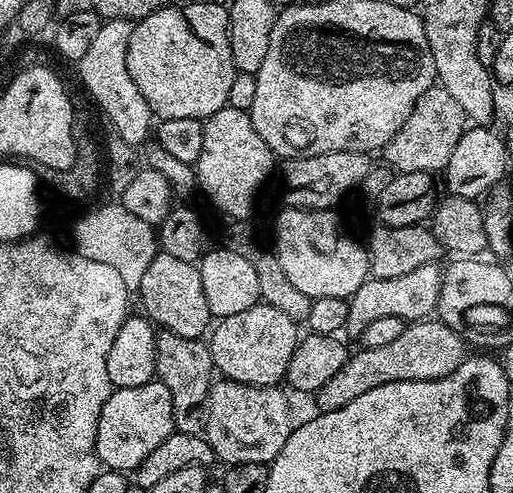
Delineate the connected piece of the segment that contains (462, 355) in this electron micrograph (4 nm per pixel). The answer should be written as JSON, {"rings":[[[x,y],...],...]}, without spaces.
{"rings":[[[437,318],[413,321],[400,334],[400,338],[388,345],[360,348],[356,354],[351,353],[344,366],[336,370],[332,378],[328,378],[314,394],[317,409],[321,413],[338,410],[352,402],[353,398],[388,382],[428,381],[446,377],[466,360],[468,349],[463,340],[461,333]]]}

